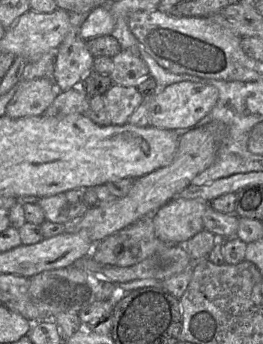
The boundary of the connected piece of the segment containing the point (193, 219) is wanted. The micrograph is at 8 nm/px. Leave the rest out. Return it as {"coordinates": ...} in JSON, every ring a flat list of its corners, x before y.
{"coordinates":[[175,197,153,214,156,236,167,244,184,244,203,230,203,215,210,202]]}

